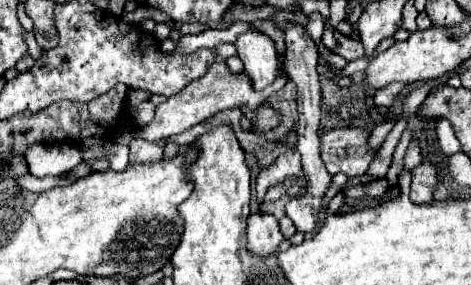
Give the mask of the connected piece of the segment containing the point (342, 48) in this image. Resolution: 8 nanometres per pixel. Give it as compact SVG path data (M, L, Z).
M325 29L323 35L321 35L321 43L323 43L331 53L337 53L337 55L345 57L347 61L353 61L353 59L363 57L363 43L357 41L357 39L347 37L347 35L341 35L341 33L335 31L335 29Z

